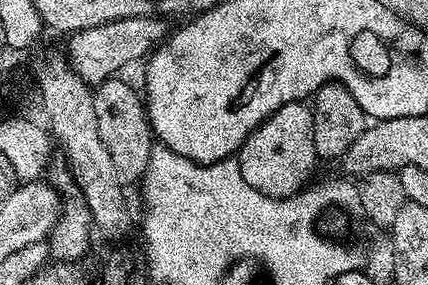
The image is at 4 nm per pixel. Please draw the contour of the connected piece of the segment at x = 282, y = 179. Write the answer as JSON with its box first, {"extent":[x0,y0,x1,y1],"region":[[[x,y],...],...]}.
{"extent":[236,102,318,199],"region":[[[305,102],[289,103],[276,109],[276,113],[269,115],[246,138],[246,144],[242,146],[242,150],[238,152],[236,158],[240,165],[240,173],[244,173],[244,181],[248,181],[248,185],[252,185],[252,189],[260,189],[260,193],[276,199],[288,198],[290,195],[296,194],[311,182],[312,176],[315,174],[315,172],[313,173],[314,163],[316,164],[318,154],[314,144],[313,110]]]}

